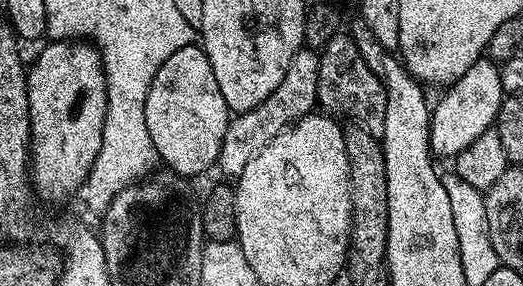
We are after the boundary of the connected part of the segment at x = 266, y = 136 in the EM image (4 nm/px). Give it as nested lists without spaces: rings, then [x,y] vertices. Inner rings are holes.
[[[301,49],[294,57],[294,61],[290,61],[290,69],[286,69],[286,77],[282,77],[282,85],[278,85],[278,89],[274,89],[274,93],[270,93],[270,97],[266,97],[262,105],[241,115],[233,114],[229,118],[220,150],[219,170],[224,170],[226,174],[232,175],[231,177],[239,177],[246,169],[246,165],[250,165],[256,154],[266,149],[266,145],[270,145],[270,141],[274,141],[278,133],[313,114],[317,106],[320,56],[315,50],[313,52],[308,50]]]

